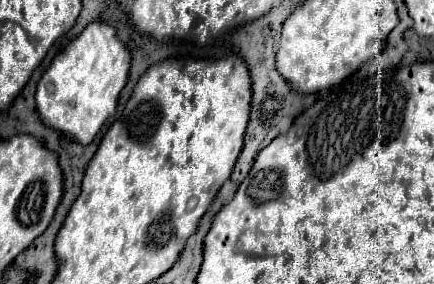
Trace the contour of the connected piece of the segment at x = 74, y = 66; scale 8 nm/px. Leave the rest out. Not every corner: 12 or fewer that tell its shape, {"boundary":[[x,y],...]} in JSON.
{"boundary":[[89,23],[43,73],[47,127],[87,145],[115,115],[131,53]]}

